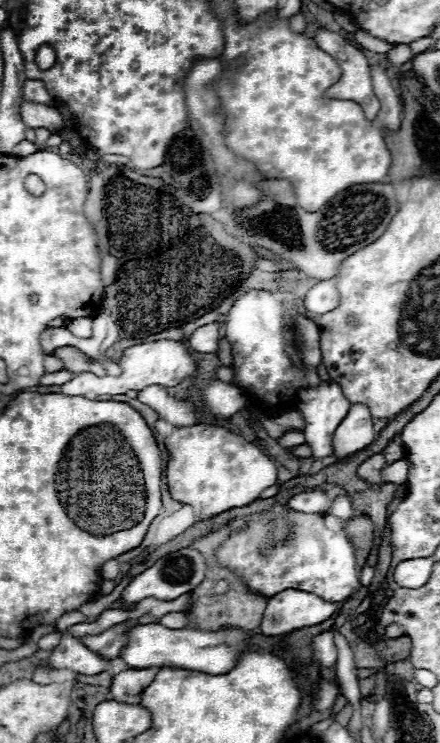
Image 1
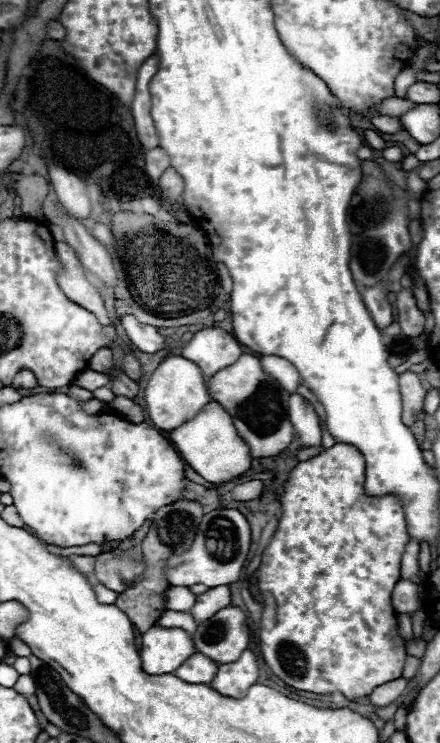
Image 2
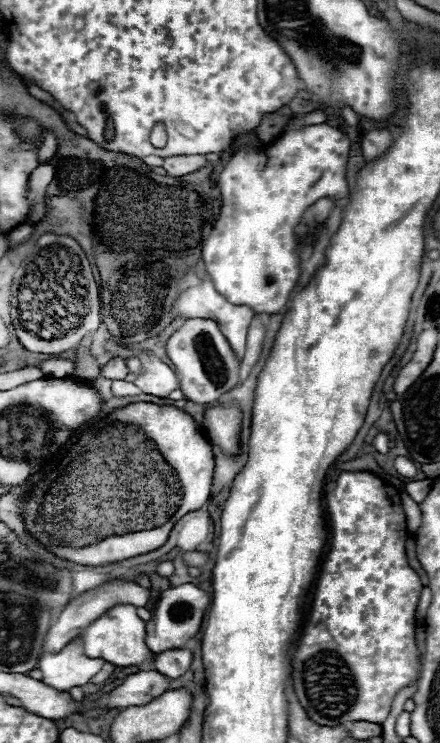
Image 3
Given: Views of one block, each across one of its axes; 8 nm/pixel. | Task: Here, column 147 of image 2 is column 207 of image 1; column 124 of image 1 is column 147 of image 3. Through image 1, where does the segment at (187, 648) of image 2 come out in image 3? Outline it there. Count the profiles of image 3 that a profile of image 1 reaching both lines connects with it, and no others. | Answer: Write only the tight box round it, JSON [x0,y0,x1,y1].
[84,604,154,666]

